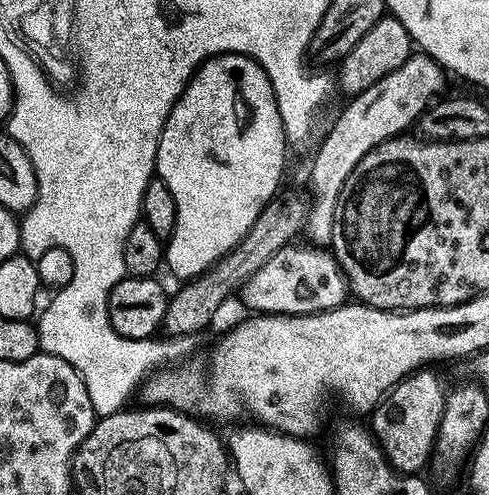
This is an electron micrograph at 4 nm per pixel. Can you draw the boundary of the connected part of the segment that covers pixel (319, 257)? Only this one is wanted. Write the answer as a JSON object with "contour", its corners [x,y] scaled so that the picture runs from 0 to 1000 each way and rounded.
{"contour":[[[593,495],[571,509],[530,552],[501,570],[497,598],[511,630],[546,636],[650,636],[708,618],[718,590],[706,554],[687,521],[665,503],[613,507],[607,495]]]}

